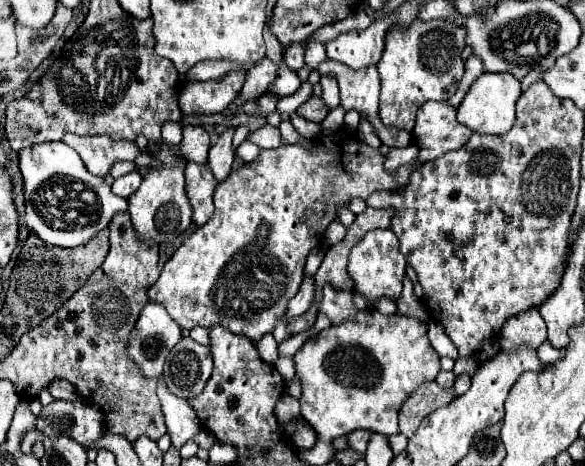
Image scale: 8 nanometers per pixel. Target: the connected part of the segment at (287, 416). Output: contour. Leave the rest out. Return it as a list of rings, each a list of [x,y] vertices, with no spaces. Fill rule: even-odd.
[[[283,394],[275,406],[275,415],[280,423],[289,423],[300,414],[300,402],[288,394]]]

